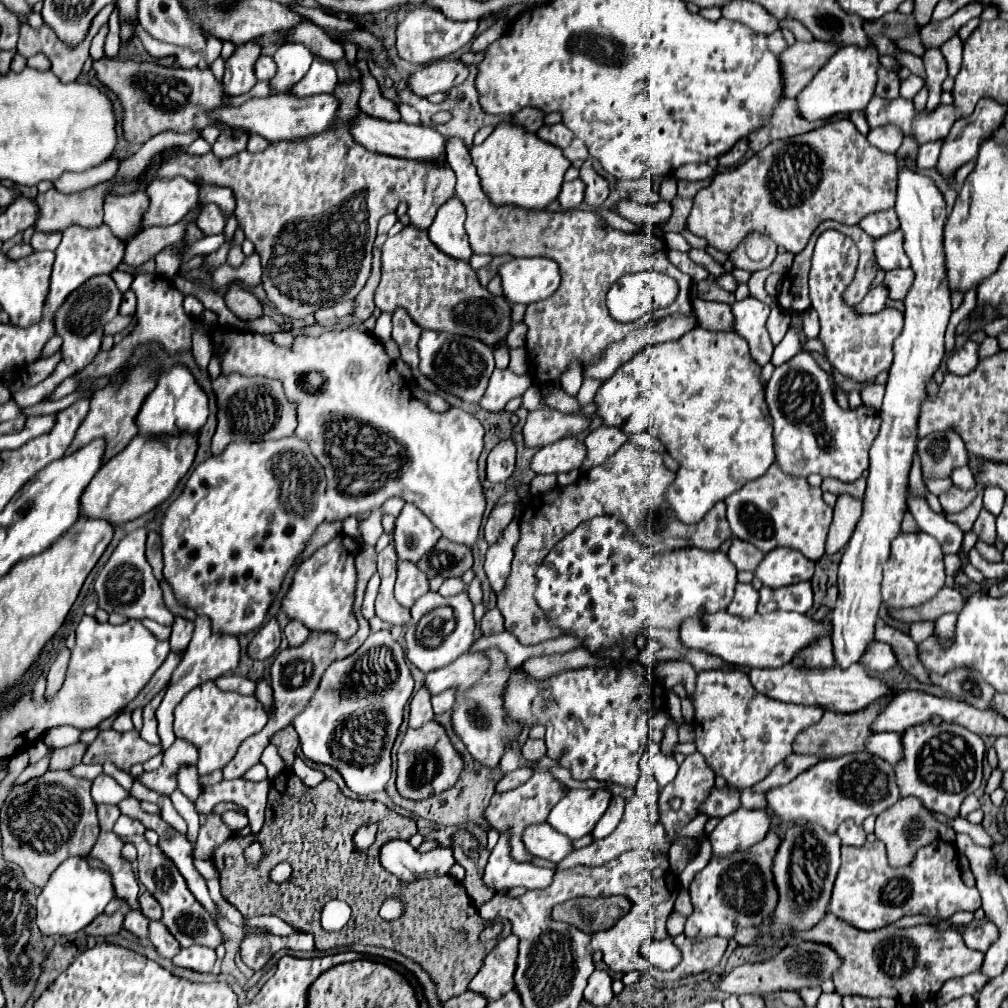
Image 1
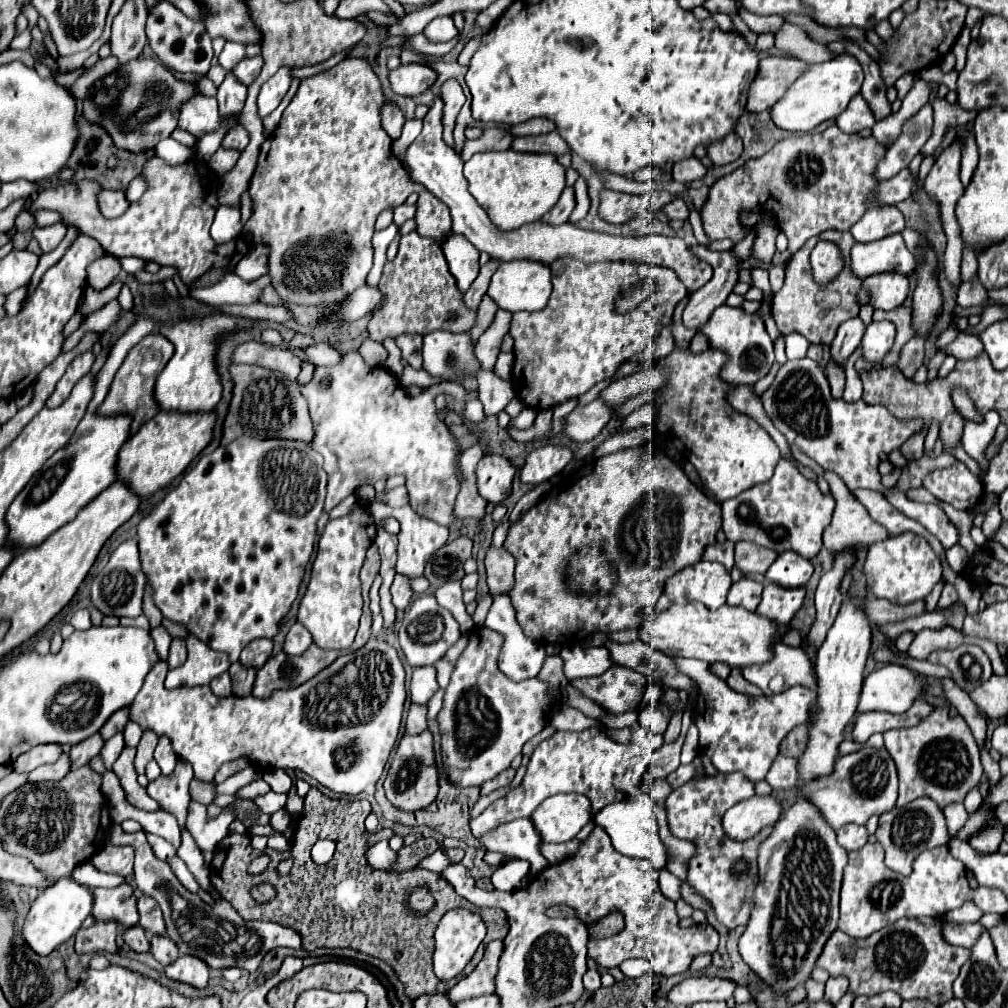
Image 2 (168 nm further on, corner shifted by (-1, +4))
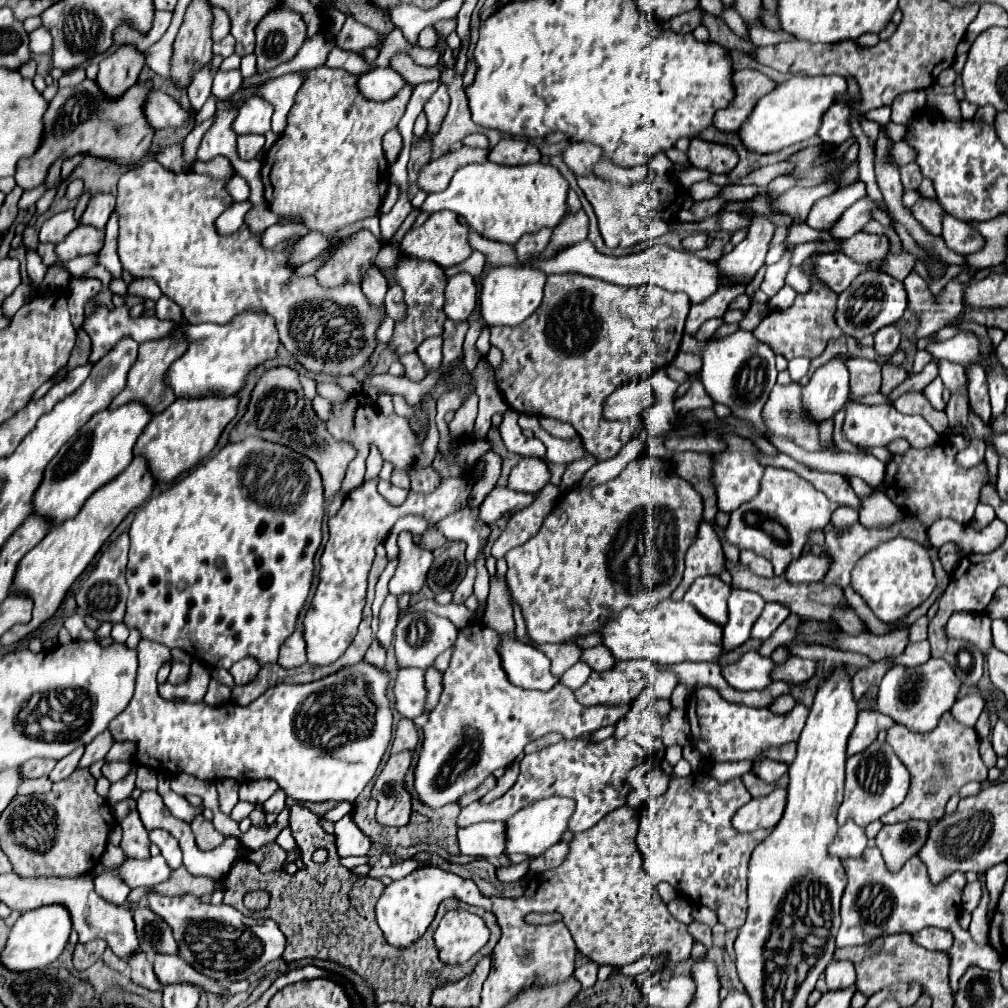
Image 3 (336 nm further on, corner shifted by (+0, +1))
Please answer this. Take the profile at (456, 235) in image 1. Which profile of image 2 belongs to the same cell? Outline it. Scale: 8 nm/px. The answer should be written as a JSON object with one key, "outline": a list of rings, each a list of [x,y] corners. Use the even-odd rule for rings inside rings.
{"outline":[[[449,232],[445,236],[445,244],[441,244],[443,254],[449,262],[451,274],[457,278],[457,286],[467,292],[469,284],[477,278],[479,272],[479,252],[465,240],[465,236],[457,236],[457,232]]]}

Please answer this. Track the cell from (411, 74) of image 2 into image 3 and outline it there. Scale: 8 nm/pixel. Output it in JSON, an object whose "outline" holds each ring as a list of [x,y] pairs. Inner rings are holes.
{"outline":[[[386,67],[386,69],[372,69],[360,75],[360,83],[356,83],[356,89],[360,91],[360,95],[364,95],[364,99],[386,101],[392,99],[402,89],[404,83],[406,81],[402,79],[400,73]]]}

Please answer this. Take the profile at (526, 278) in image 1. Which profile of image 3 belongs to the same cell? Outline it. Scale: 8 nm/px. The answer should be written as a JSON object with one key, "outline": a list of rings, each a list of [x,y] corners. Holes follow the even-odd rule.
{"outline":[[[500,265],[490,267],[482,279],[482,291],[478,297],[482,319],[488,327],[492,325],[520,325],[526,317],[530,317],[542,303],[546,275],[532,265]]]}

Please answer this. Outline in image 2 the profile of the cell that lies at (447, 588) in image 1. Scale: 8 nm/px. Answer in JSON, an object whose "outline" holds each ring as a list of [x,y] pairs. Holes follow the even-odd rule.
{"outline":[[[453,580],[453,582],[443,584],[441,588],[437,588],[435,598],[437,598],[437,602],[439,602],[443,608],[447,608],[447,610],[457,618],[457,622],[461,624],[461,632],[467,636],[467,634],[473,630],[475,624],[473,624],[473,618],[465,612],[461,582],[459,582],[459,580]]]}

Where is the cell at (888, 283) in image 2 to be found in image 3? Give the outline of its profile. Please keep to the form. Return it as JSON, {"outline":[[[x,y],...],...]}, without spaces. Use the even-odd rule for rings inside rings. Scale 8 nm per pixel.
{"outline":[[[870,269],[870,271],[864,271],[856,281],[852,281],[844,293],[838,295],[836,323],[846,337],[862,339],[866,335],[874,335],[878,329],[886,325],[894,325],[904,315],[906,303],[908,303],[906,291],[900,281]]]}

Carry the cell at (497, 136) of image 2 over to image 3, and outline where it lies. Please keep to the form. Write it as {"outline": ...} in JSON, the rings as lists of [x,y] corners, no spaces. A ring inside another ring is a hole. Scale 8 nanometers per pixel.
{"outline":[[[460,147],[454,153],[446,153],[440,159],[426,163],[418,173],[416,185],[422,191],[428,191],[428,193],[444,191],[444,187],[448,187],[448,183],[450,183],[456,169],[460,169],[460,167],[464,167],[468,163],[484,163],[486,157],[488,157],[486,149]]]}

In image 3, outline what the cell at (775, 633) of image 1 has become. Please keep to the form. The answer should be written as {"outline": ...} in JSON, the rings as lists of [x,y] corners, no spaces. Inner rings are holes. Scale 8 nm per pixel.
{"outline":[[[664,599],[656,607],[634,611],[632,607],[618,611],[598,629],[602,645],[616,661],[650,659],[660,665],[684,661],[716,661],[722,653],[722,627],[704,619],[692,605],[684,601]]]}

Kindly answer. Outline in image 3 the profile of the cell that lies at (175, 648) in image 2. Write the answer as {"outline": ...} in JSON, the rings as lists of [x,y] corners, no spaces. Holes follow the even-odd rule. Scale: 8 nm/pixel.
{"outline":[[[172,663],[172,671],[168,675],[168,681],[170,683],[184,683],[184,681],[188,681],[188,675],[190,675],[190,667],[188,665]]]}

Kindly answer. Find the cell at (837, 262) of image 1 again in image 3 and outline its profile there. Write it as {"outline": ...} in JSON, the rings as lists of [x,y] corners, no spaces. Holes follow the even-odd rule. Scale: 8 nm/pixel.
{"outline":[[[894,325],[882,327],[874,335],[874,349],[884,357],[890,357],[898,349],[898,343],[900,343],[900,331]]]}

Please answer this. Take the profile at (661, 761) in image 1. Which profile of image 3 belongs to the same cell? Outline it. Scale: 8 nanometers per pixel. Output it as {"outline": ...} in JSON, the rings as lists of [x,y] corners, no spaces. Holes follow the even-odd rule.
{"outline":[[[750,761],[739,762],[726,762],[716,763],[712,769],[710,769],[710,775],[718,781],[728,781],[732,777],[740,777],[744,773],[751,771],[752,763]]]}

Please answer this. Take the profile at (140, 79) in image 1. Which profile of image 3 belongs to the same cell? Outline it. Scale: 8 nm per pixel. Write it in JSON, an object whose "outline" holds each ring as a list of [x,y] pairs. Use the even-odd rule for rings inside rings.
{"outline":[[[84,79],[76,87],[60,87],[44,113],[44,139],[36,149],[36,155],[20,159],[16,165],[16,185],[22,189],[36,189],[44,185],[48,169],[62,155],[64,159],[74,155],[100,155],[112,159],[118,165],[140,163],[154,137],[154,129],[146,123],[142,111],[144,95],[148,95],[148,91],[150,85],[136,83],[120,99],[108,101],[100,93],[96,81],[90,79]],[[96,149],[108,153],[96,153]]]}

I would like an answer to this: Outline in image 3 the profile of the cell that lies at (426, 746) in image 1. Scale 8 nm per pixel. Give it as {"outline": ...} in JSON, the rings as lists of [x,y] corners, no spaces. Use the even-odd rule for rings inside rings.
{"outline":[[[412,751],[392,755],[382,767],[372,790],[372,798],[378,802],[376,821],[384,826],[402,827],[409,823],[412,812],[411,795],[400,785],[410,767]]]}

